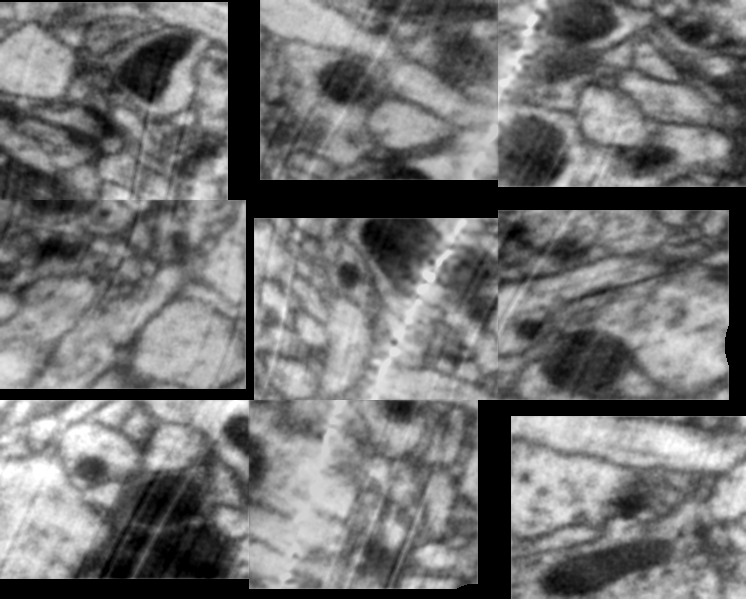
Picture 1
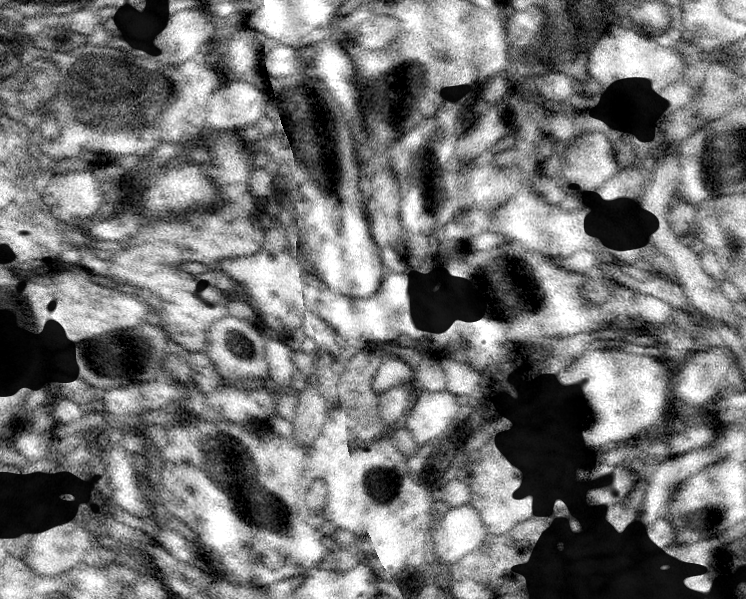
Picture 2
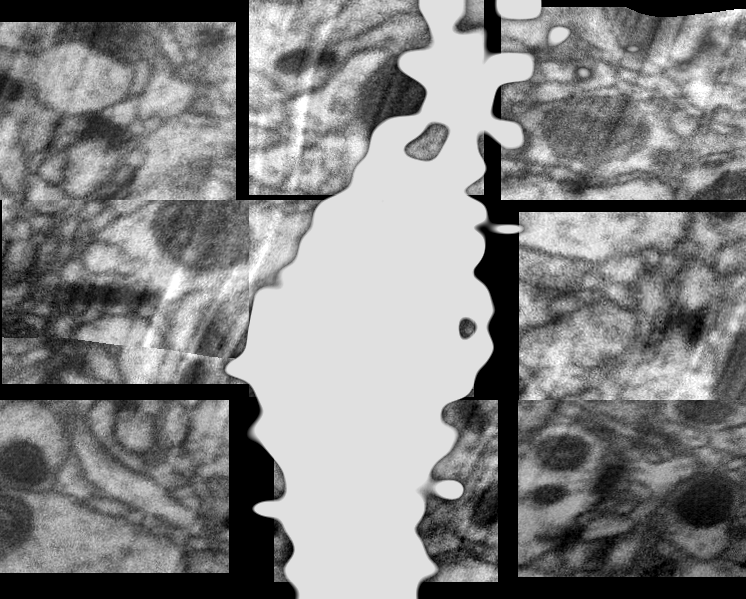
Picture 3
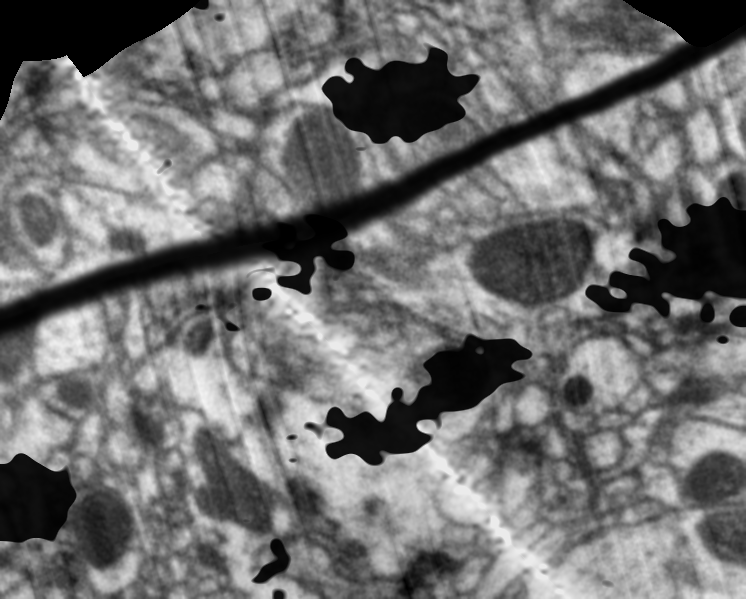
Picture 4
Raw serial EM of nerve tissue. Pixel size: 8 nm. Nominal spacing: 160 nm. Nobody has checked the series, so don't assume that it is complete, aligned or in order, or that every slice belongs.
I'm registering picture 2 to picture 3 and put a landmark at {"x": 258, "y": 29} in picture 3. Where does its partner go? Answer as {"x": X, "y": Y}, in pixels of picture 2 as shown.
{"x": 443, "y": 25}

